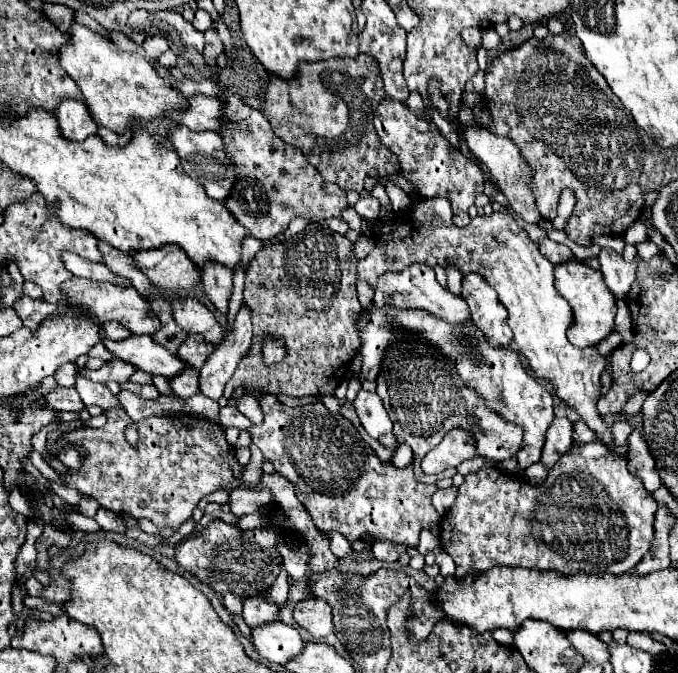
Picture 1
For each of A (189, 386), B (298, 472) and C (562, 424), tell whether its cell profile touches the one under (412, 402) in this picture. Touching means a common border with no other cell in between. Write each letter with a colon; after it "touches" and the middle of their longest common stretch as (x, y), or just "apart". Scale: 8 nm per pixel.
A: apart
B: touches (417, 480)
C: apart

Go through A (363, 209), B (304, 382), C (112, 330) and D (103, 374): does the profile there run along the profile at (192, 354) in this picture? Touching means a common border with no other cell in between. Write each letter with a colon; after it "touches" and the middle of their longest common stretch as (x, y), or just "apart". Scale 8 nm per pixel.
A: apart
B: apart
C: apart
D: apart

